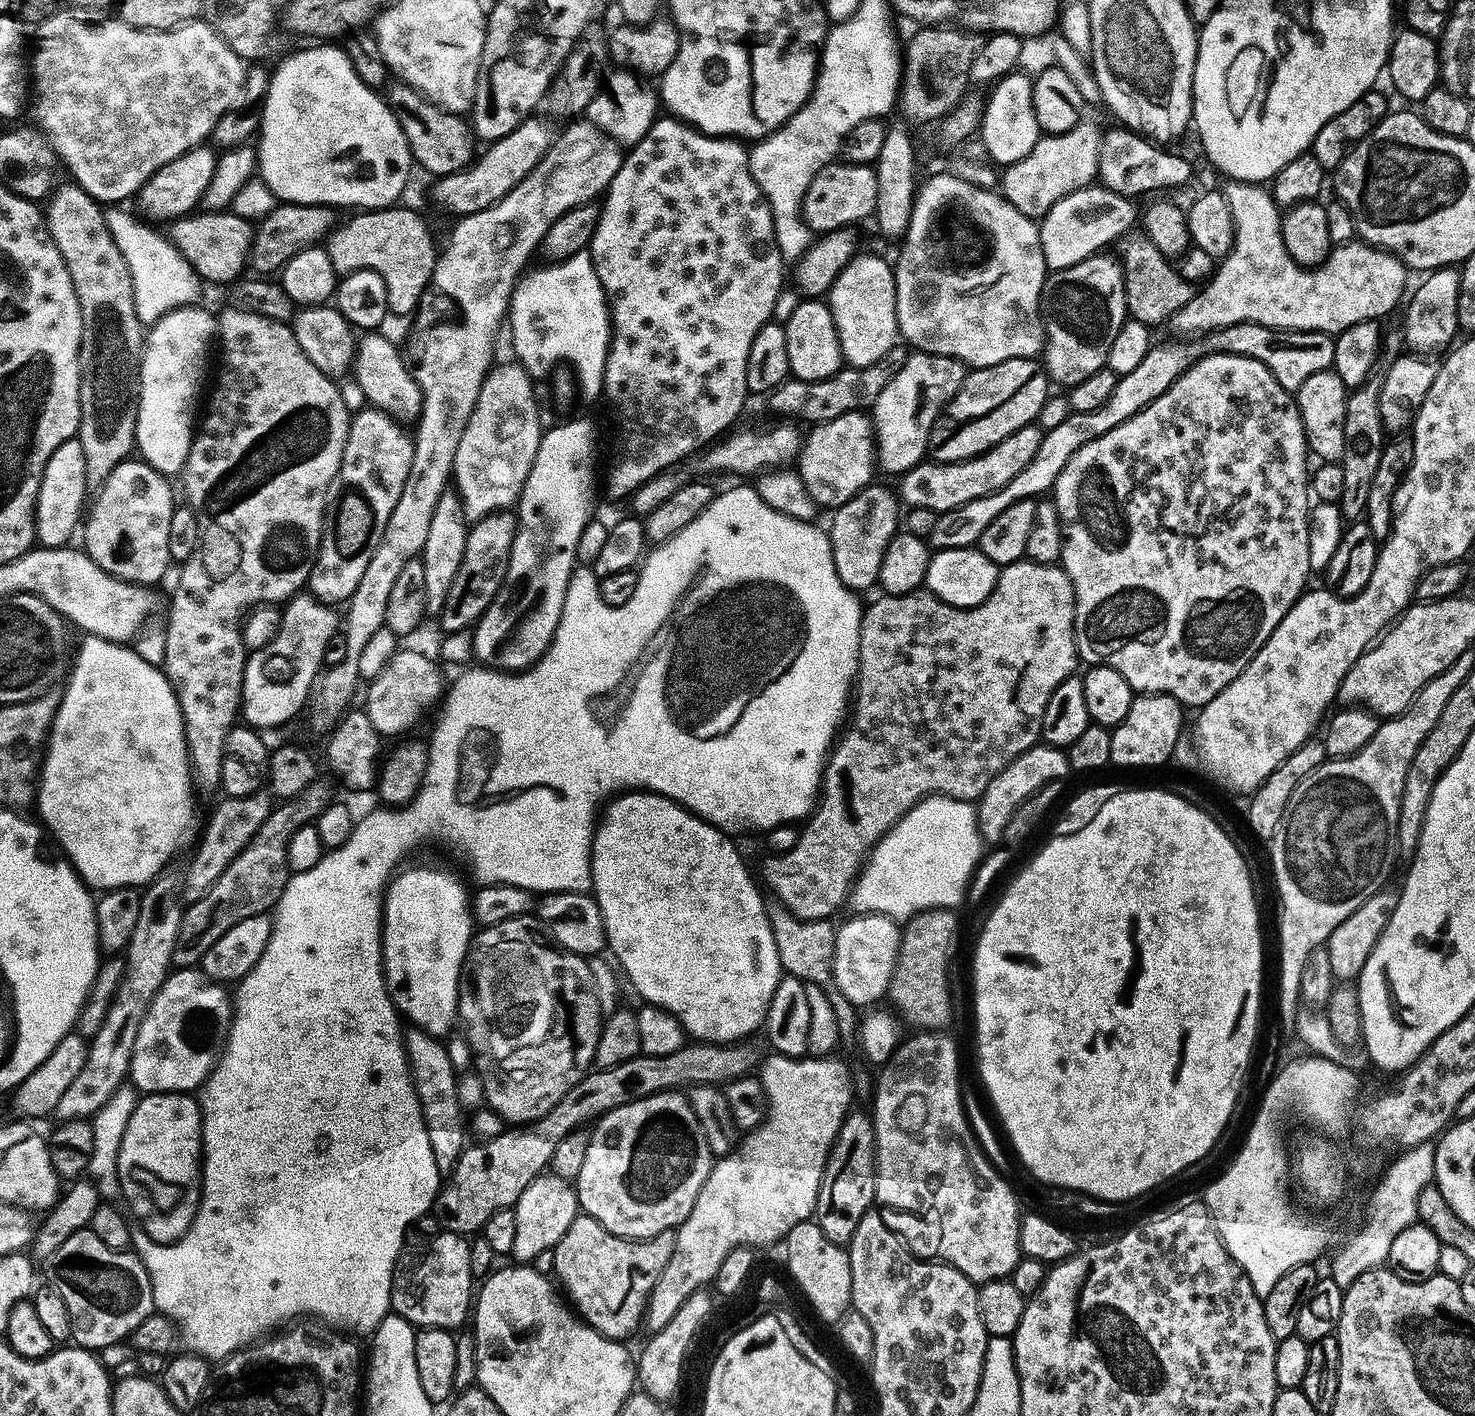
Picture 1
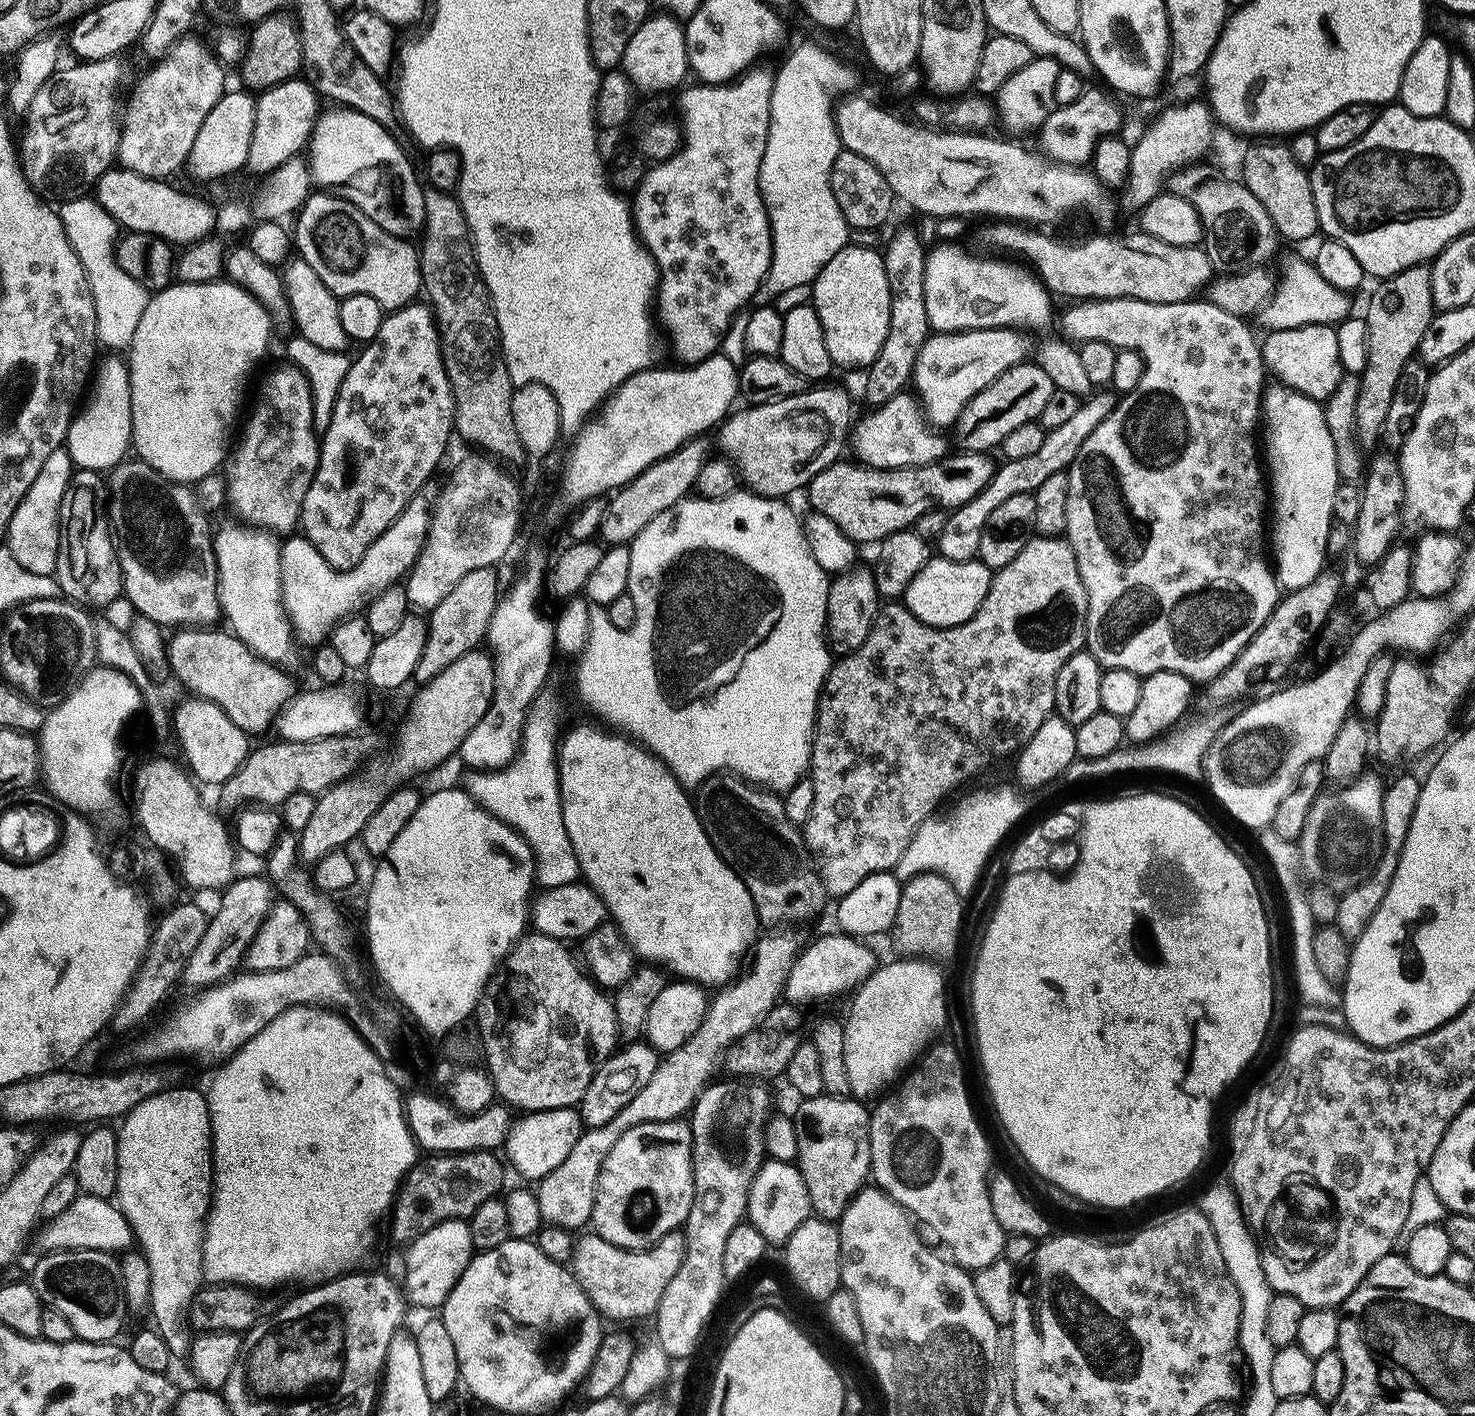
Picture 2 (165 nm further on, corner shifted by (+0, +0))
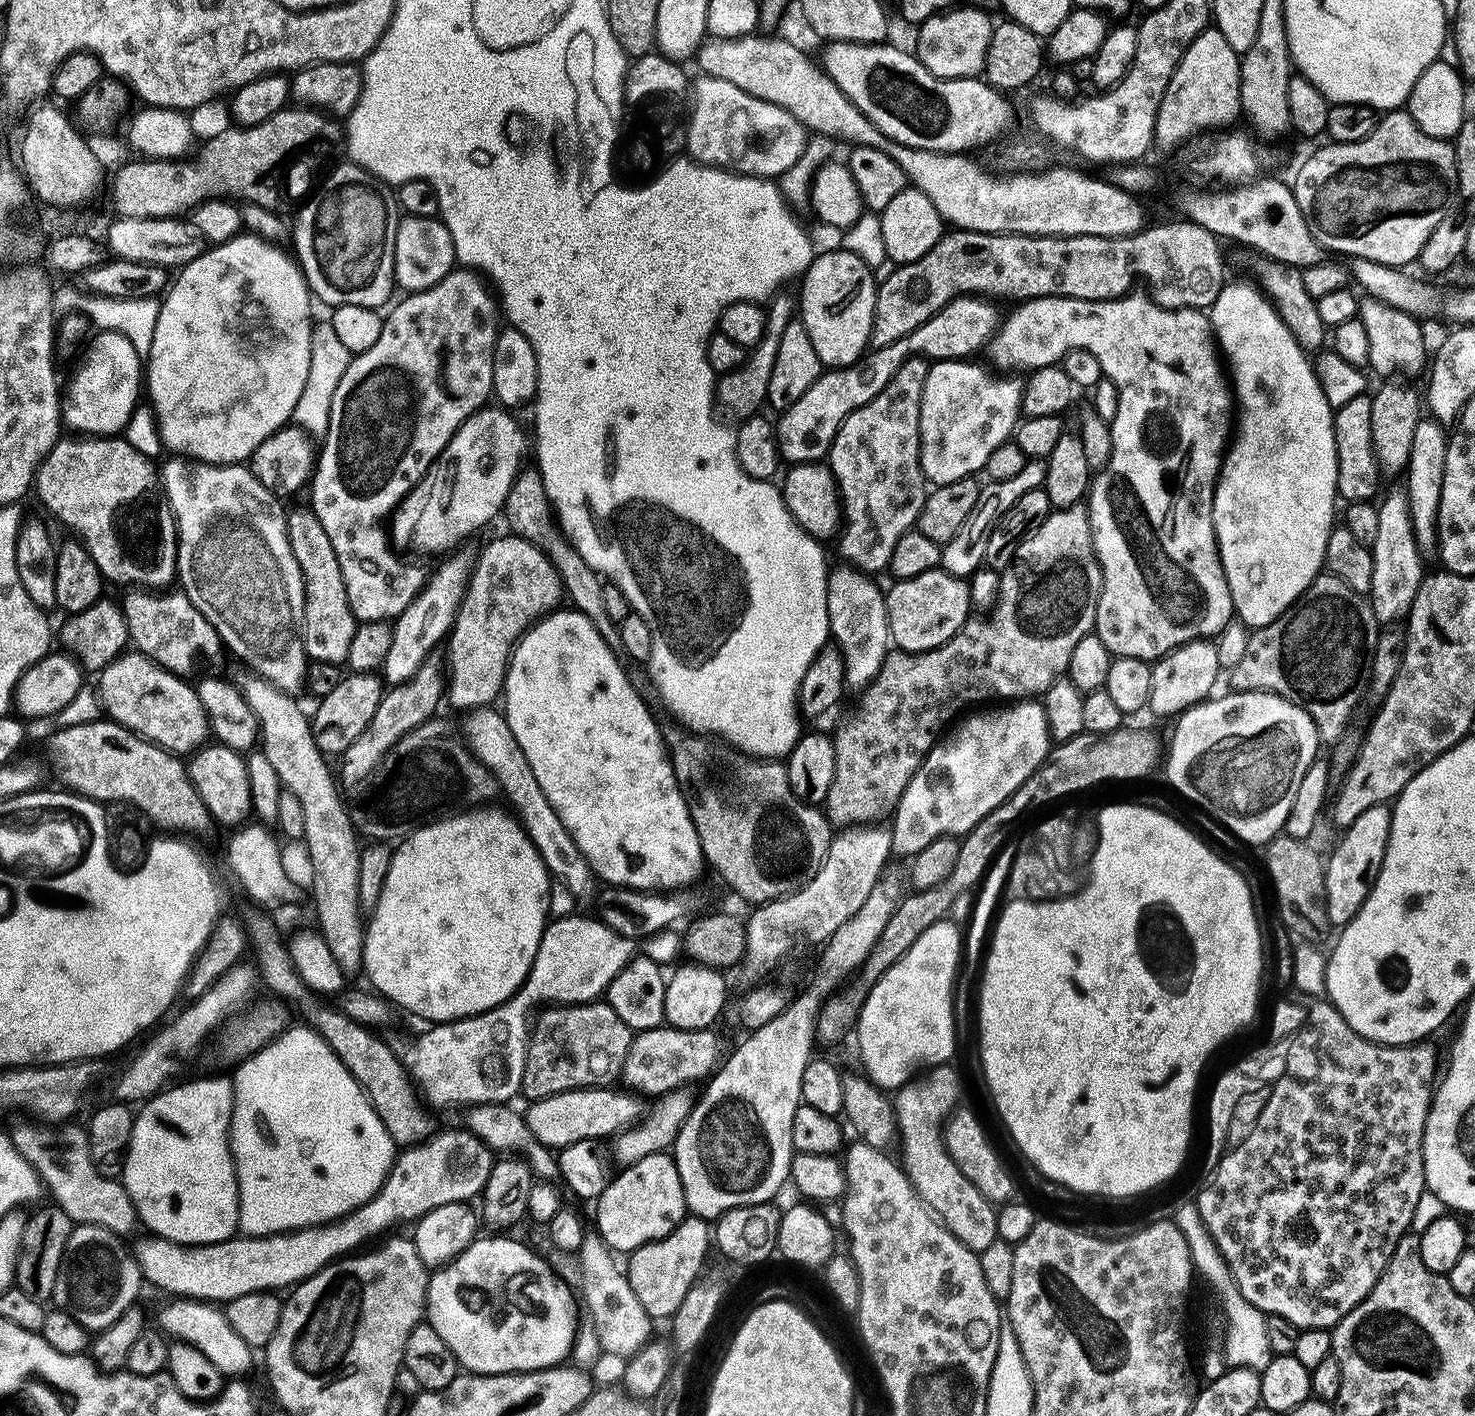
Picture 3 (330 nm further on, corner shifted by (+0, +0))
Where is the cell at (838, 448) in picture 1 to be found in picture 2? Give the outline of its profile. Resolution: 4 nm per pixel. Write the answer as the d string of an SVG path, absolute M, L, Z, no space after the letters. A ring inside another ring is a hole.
M912 394L895 396L888 404L879 405L873 416L853 427L850 437L850 452L866 468L898 470L899 468L925 468L945 459L944 440L939 431L928 422L924 409Z

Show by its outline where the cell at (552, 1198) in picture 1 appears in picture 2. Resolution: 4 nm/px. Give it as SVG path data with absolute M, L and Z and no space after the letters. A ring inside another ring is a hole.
M772 930L761 935L754 949L752 969L750 964L739 979L715 993L708 1006L706 1022L702 1022L698 1034L694 1034L694 1038L690 1038L686 1046L676 1052L667 1053L661 1059L654 1078L650 1078L650 1086L646 1086L646 1090L642 1090L642 1094L638 1094L638 1098L634 1098L630 1106L626 1106L626 1110L622 1110L622 1114L614 1118L614 1122L601 1128L587 1129L578 1146L574 1146L570 1158L566 1158L566 1162L562 1162L562 1166L558 1166L554 1174L539 1181L538 1195L542 1214L551 1227L587 1229L592 1223L602 1166L610 1150L614 1150L618 1138L622 1138L622 1134L626 1134L626 1130L634 1126L684 1120L696 1107L696 1102L705 1088L713 1083L712 1075L718 1070L721 1071L728 1049L746 1038L746 1034L753 1032L776 1009L777 1004L781 1003L788 973L792 971L796 957L802 951L797 938L790 932L793 931Z

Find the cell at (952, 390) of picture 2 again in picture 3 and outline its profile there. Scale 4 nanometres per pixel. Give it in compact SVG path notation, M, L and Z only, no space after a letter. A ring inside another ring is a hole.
M1129 294L1123 300L1071 300L1065 296L1051 296L1041 300L1023 301L1015 307L1018 309L1013 312L1012 317L1009 320L1007 317L1001 323L992 341L988 343L986 356L992 359L991 367L1001 373L1012 374L1017 371L1015 368L1021 368L1024 374L1031 374L1038 368L1059 365L1062 354L1067 354L1074 348L1081 348L1094 354L1094 358L1098 358L1098 366L1102 366L1104 379L1114 382L1120 401L1118 402L1118 418L1114 418L1114 422L1110 425L1112 457L1108 467L1093 479L1086 501L1088 517L1092 523L1094 550L1104 571L1104 589L1102 598L1098 602L1094 632L1102 638L1102 642L1106 642L1113 657L1155 662L1196 640L1215 641L1217 639L1215 636L1222 635L1231 626L1232 620L1234 624L1236 607L1230 592L1230 582L1226 580L1222 566L1214 524L1216 486L1220 483L1220 472L1224 469L1226 453L1229 451L1230 441L1234 436L1234 392L1230 387L1230 380L1226 375L1226 368L1214 339L1211 319L1203 311L1187 308L1184 312L1170 312L1152 303L1147 295L1136 295Z

